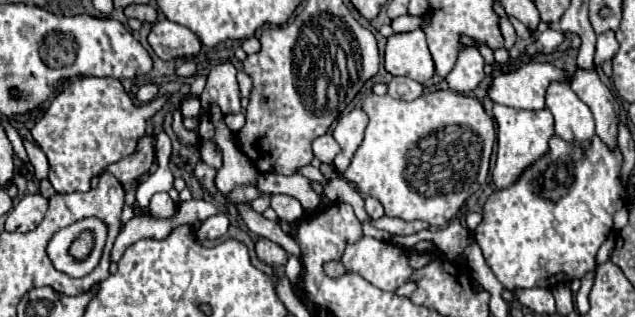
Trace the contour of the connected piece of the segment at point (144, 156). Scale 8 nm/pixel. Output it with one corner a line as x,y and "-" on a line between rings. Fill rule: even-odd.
143,136
137,144
137,150
131,156
107,166
107,172
111,172
121,184
125,184
129,180
143,176
151,168
153,162
155,162
153,140
149,136

